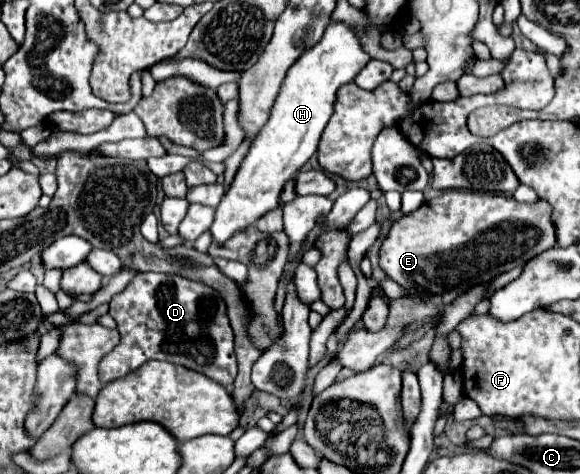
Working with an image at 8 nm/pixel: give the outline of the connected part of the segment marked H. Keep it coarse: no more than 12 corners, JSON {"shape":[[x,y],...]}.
{"shape":[[331,23],[295,61],[209,231],[279,205],[369,55]]}

